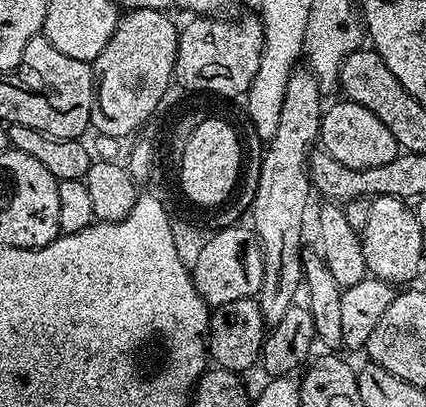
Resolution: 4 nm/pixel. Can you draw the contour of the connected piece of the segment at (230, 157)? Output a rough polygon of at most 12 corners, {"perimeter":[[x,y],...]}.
{"perimeter":[[199,120],[185,144],[183,187],[212,204],[232,197],[243,166],[239,134]]}

